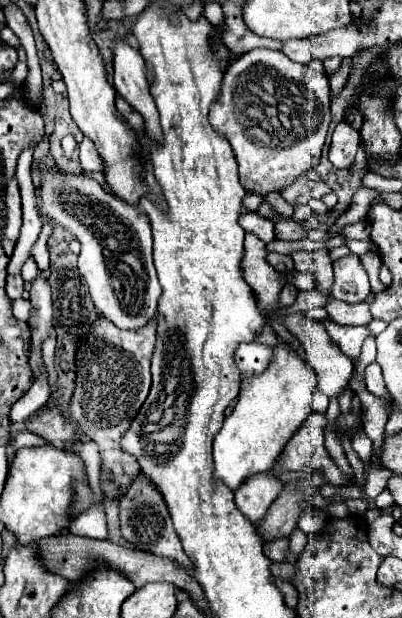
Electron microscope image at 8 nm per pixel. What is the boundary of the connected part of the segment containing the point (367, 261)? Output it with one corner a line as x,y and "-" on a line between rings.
369,252
361,256
362,264
368,273
371,287
373,291
383,291
383,283
381,283
378,273
381,266
381,258
374,252

